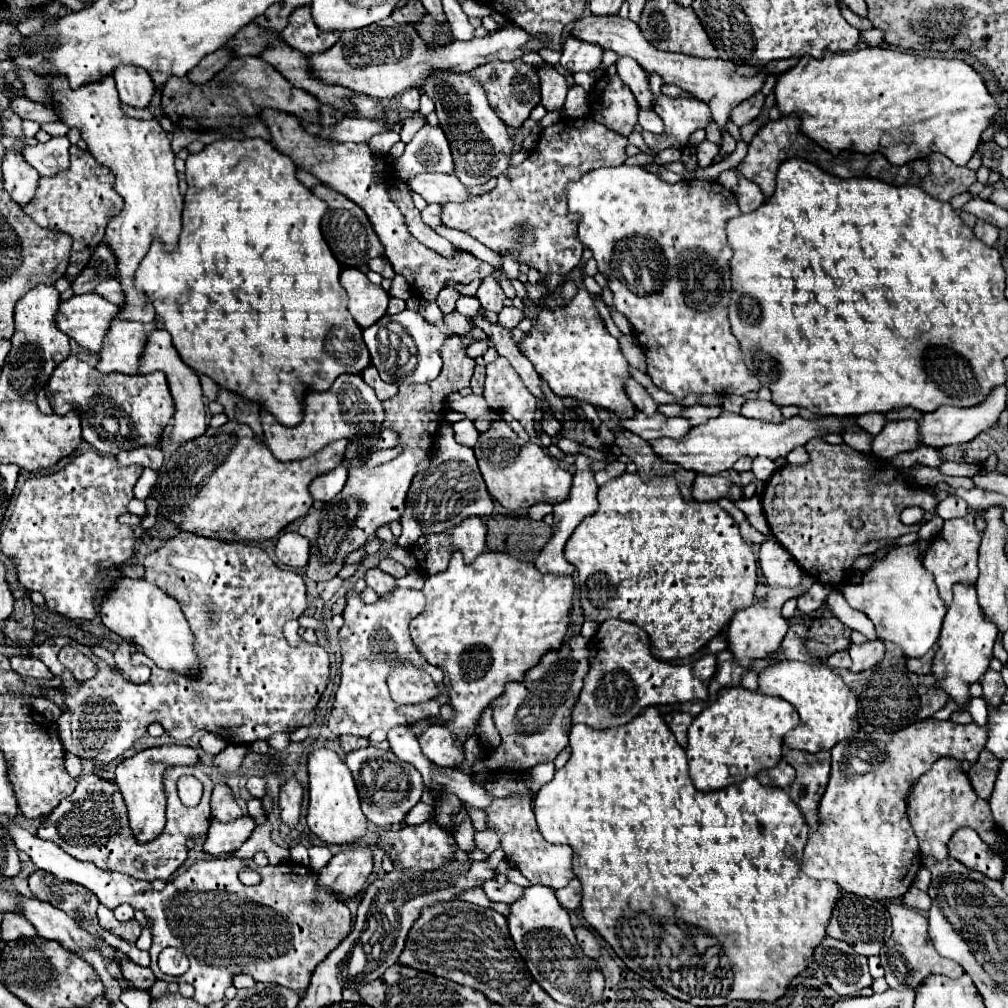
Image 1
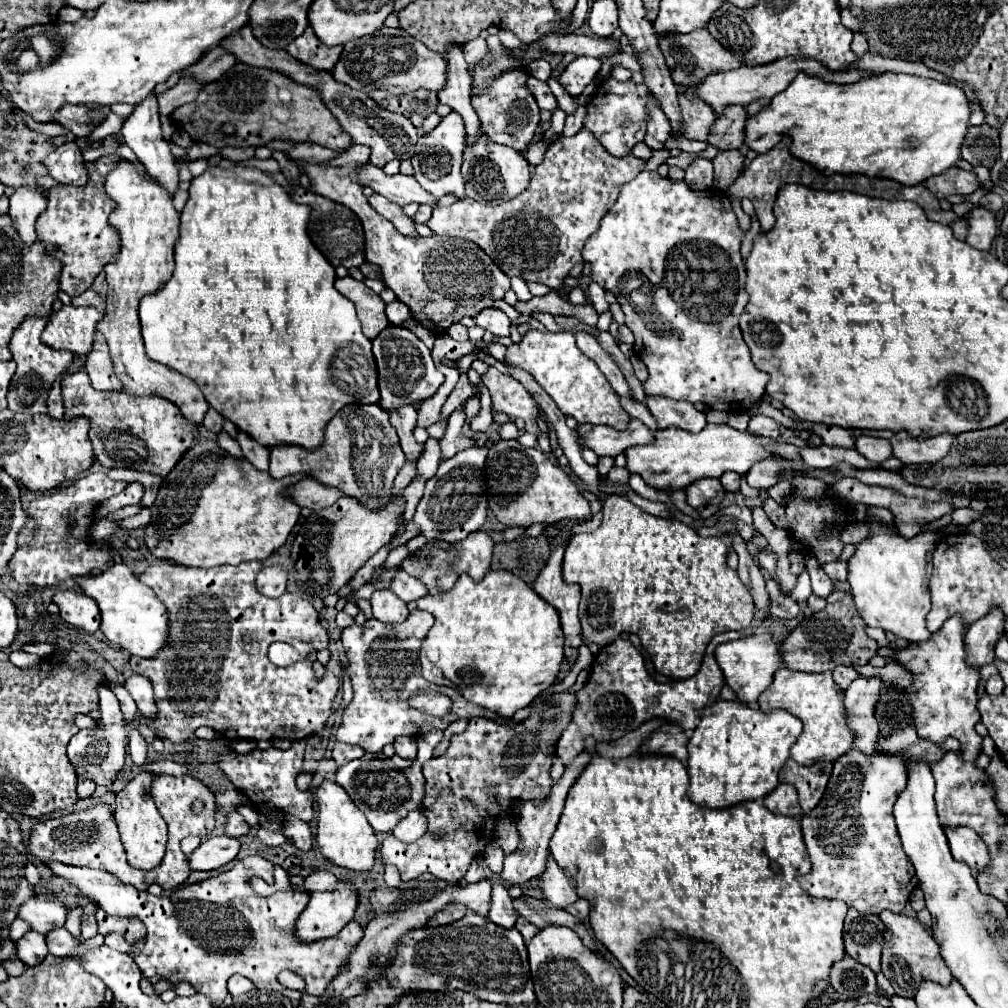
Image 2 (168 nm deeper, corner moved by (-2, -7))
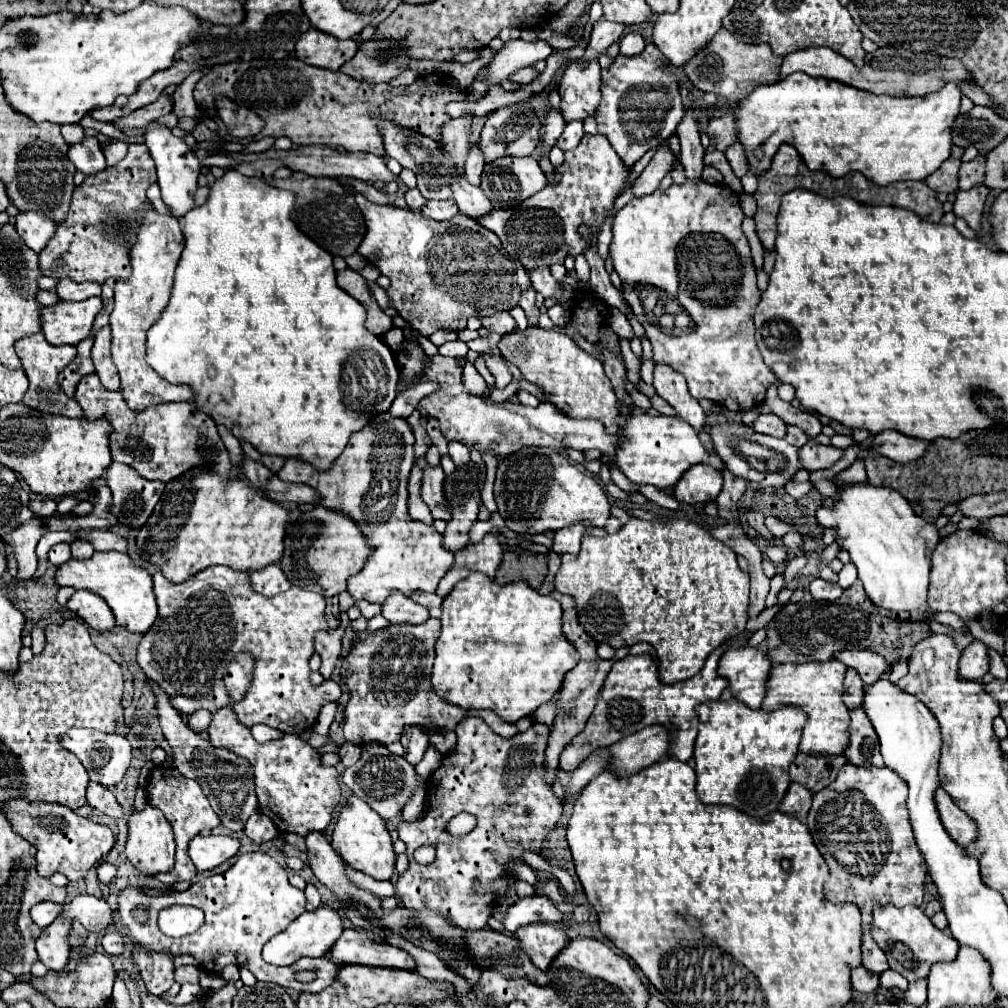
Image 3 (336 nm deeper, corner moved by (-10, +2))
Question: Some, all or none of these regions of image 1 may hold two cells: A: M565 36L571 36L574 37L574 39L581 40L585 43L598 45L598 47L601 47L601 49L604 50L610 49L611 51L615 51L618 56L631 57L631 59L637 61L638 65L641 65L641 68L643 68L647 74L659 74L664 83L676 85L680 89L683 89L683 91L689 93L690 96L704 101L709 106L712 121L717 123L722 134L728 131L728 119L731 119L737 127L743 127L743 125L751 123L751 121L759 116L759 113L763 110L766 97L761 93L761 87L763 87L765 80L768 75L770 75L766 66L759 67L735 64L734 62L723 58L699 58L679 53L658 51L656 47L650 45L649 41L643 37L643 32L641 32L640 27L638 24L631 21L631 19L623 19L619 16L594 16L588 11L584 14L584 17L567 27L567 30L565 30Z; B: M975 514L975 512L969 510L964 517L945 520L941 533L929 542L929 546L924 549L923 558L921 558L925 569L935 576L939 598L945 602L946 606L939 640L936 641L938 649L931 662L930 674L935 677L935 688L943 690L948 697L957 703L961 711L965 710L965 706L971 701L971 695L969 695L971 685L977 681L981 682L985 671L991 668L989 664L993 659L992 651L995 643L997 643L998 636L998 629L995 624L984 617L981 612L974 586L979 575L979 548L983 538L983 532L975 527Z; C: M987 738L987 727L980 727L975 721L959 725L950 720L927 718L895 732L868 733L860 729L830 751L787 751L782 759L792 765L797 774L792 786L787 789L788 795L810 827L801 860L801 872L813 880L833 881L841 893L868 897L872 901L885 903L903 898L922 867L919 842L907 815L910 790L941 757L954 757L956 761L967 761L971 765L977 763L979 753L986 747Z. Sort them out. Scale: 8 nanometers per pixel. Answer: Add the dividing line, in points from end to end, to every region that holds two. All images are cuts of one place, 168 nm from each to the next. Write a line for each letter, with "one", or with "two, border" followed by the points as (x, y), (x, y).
A: two, border (760, 92), (756, 92), (741, 101), (730, 112), (729, 118)
B: two, border (973, 586), (957, 583), (951, 590), (953, 596), (948, 606)
C: two, border (830, 751), (828, 781), (817, 807), (818, 824), (814, 829), (810, 830)

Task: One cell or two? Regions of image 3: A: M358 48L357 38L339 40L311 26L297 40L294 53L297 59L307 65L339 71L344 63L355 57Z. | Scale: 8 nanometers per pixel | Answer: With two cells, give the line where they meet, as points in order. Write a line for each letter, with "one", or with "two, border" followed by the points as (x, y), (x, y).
A: one

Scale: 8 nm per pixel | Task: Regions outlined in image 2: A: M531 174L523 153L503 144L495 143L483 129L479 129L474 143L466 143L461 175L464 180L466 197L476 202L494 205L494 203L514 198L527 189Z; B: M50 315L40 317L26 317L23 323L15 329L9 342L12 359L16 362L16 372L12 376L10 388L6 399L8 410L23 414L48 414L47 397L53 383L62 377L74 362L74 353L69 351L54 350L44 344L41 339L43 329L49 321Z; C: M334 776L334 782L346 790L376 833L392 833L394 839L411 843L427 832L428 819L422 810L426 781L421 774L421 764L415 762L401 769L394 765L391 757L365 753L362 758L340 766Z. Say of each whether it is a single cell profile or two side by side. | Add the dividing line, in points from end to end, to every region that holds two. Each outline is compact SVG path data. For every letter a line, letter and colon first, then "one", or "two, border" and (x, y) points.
A: one
B: one
C: two, border (421, 809), (413, 809), (392, 832)

